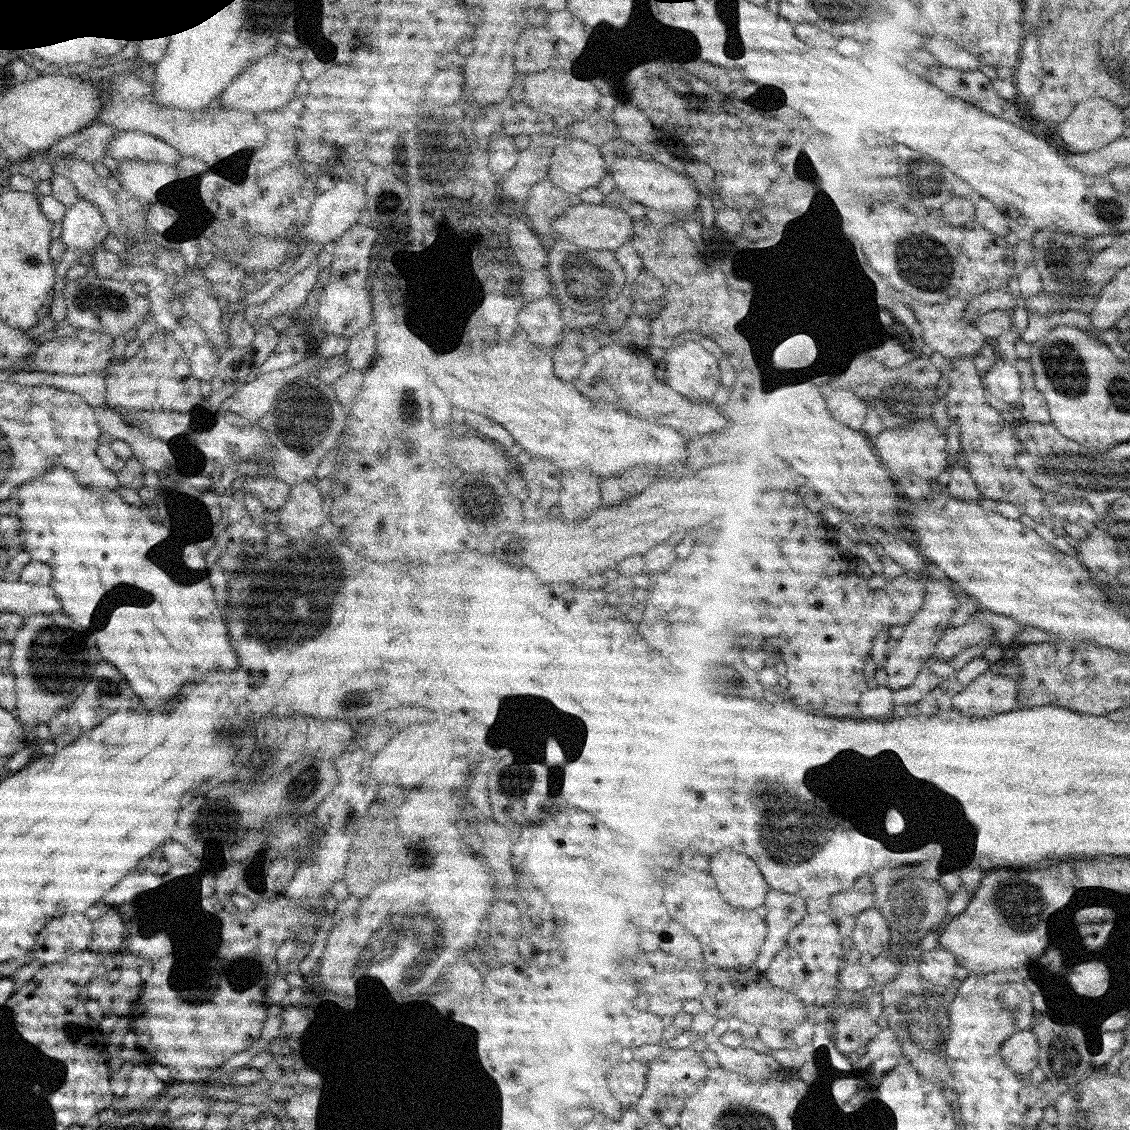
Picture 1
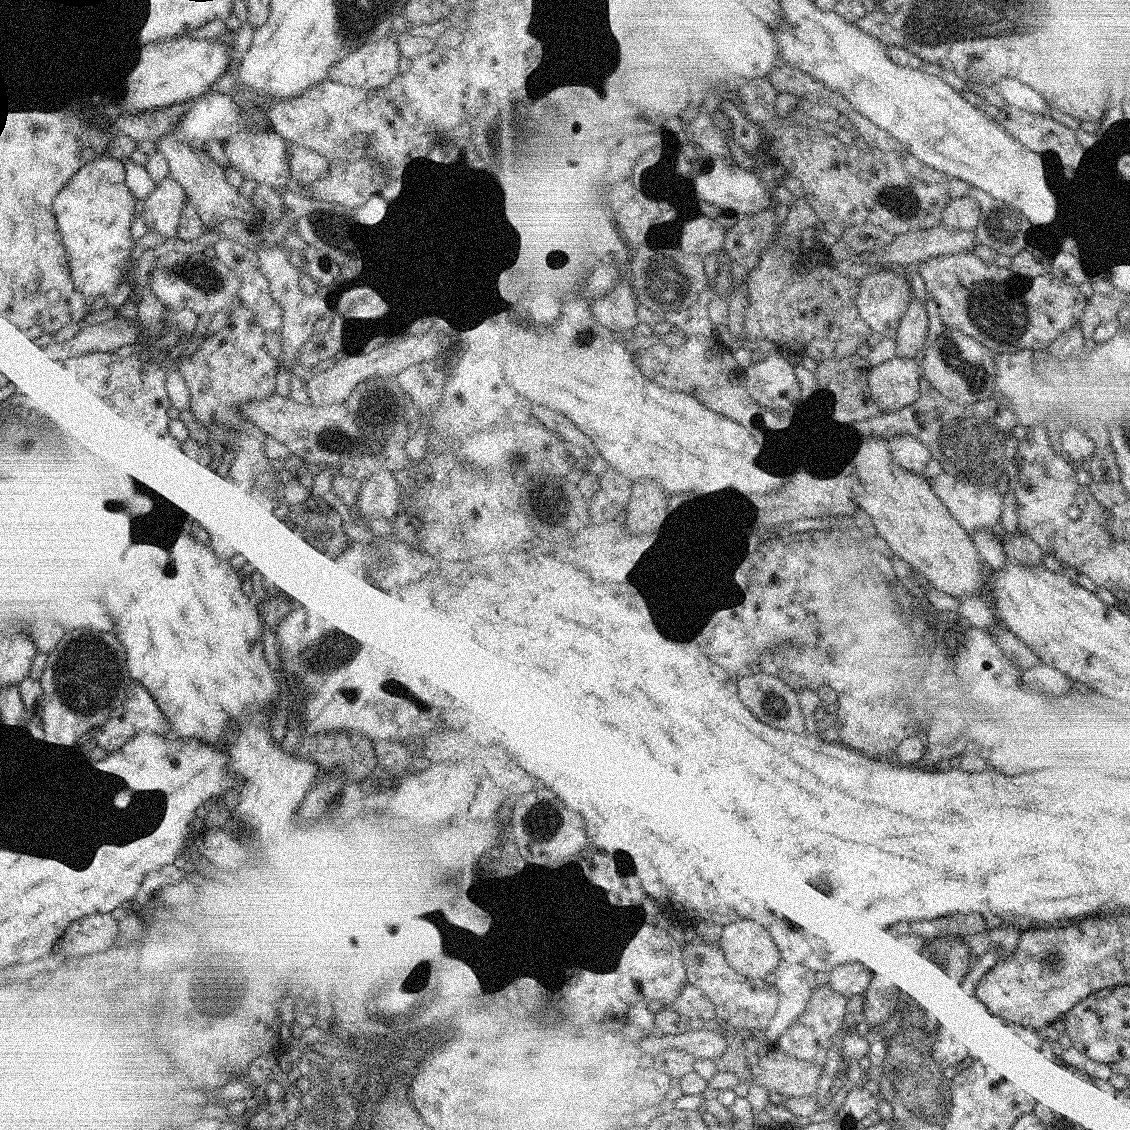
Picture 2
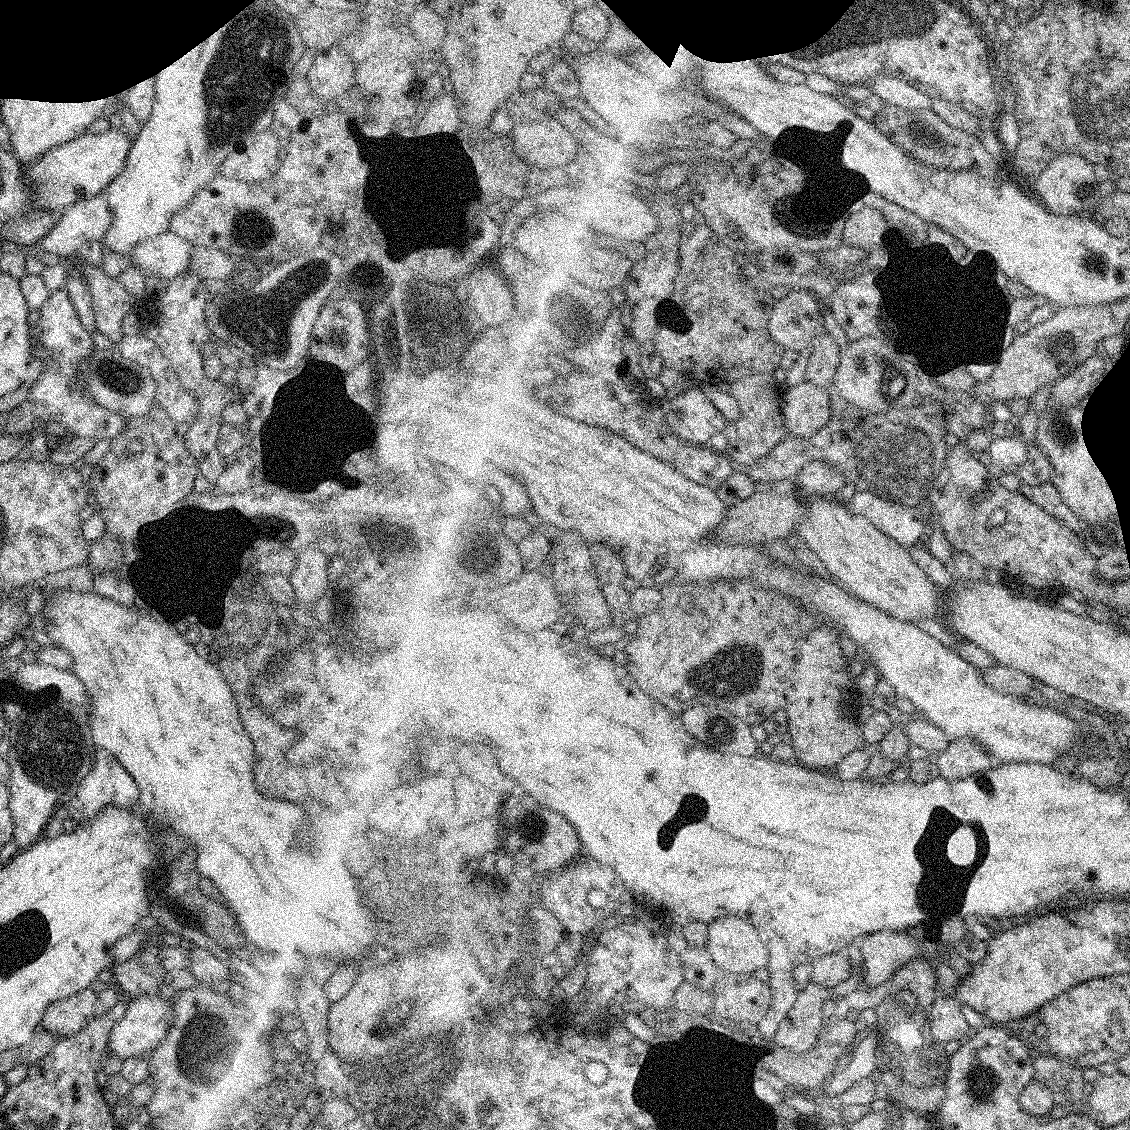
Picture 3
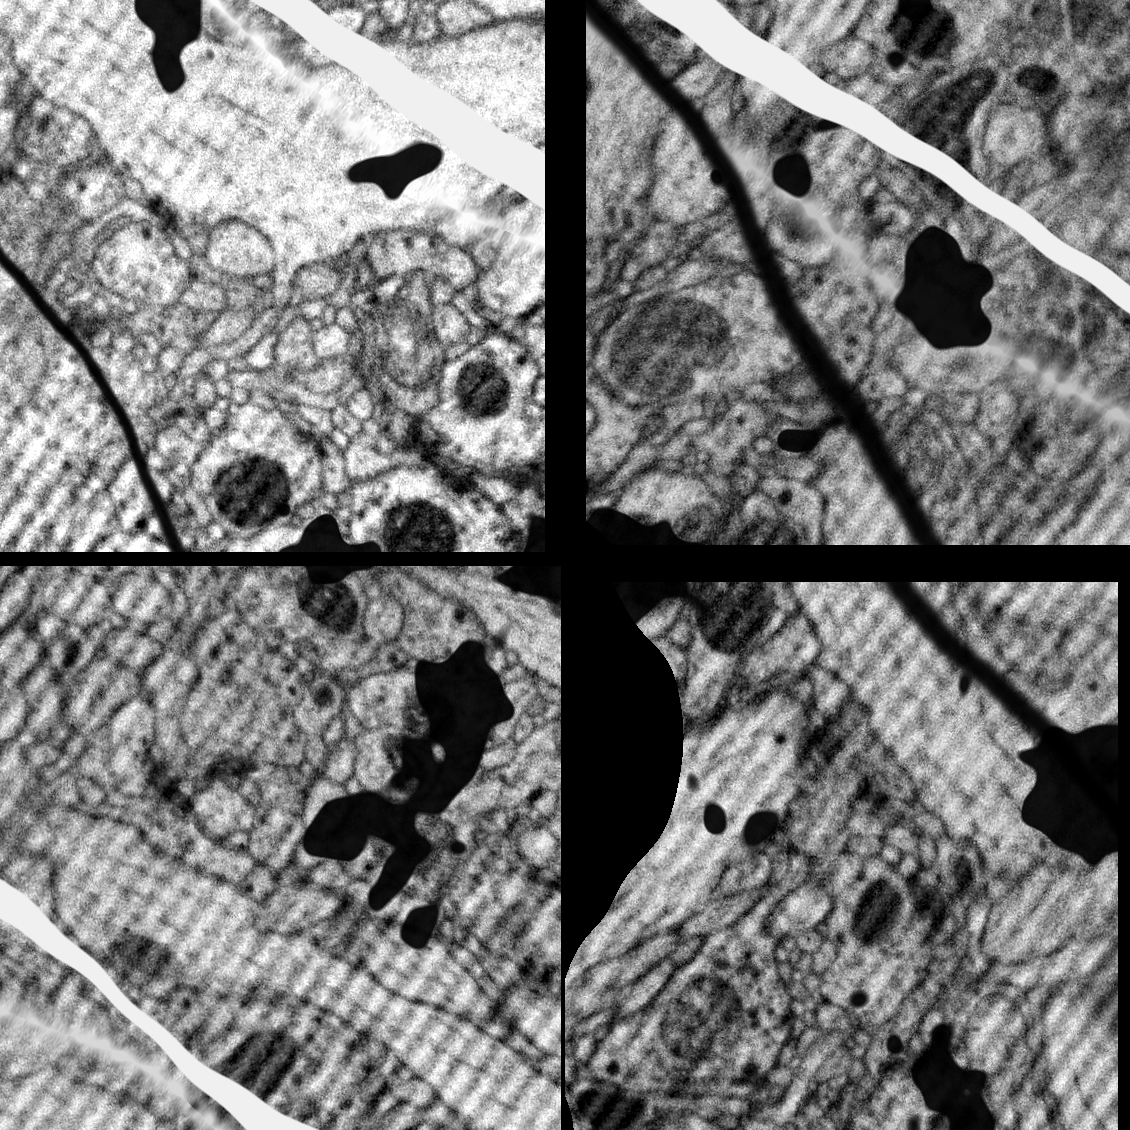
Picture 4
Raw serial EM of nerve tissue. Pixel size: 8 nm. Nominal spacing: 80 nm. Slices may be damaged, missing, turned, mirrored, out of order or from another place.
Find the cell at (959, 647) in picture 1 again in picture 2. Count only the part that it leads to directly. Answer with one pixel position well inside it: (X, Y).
(1043, 680)

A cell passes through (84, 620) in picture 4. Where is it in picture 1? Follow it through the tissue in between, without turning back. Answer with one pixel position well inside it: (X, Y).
(578, 167)

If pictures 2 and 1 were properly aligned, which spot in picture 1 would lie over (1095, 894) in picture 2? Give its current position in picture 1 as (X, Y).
(1059, 836)

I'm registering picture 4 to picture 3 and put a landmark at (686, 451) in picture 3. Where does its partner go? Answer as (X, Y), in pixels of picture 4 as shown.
(208, 844)

